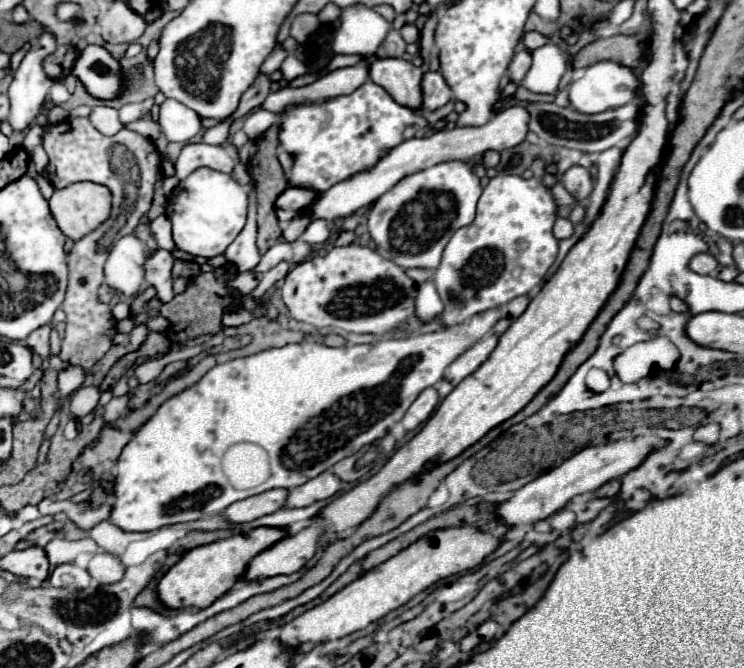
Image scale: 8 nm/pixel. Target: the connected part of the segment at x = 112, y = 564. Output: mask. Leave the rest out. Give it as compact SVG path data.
M98 552L88 562L88 572L94 580L98 580L98 584L114 584L124 576L124 566L116 556Z

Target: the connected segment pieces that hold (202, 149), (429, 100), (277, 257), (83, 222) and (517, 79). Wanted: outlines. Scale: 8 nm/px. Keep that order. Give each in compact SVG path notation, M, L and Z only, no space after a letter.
M204 142L186 144L176 160L176 178L184 180L188 178L188 174L192 174L198 168L212 168L230 174L234 164L236 164L234 158L230 158L222 146L210 146Z
M426 72L422 78L424 110L438 110L452 98L452 90L444 82L440 72Z
M278 242L274 244L260 260L256 272L268 272L270 268L274 268L280 262L288 262L288 264L300 264L304 262L304 258L308 258L312 254L312 246L306 242Z
M76 182L76 184L70 184L70 186L54 192L54 196L50 198L50 210L52 210L52 216L58 222L60 230L68 238L80 240L86 234L90 234L92 230L96 230L104 220L108 220L110 210L112 210L112 194L102 184Z
M528 50L518 52L518 54L512 58L510 66L508 66L508 78L510 78L510 82L520 84L522 78L526 76L530 64L532 64L532 56L530 56L530 52L528 52Z

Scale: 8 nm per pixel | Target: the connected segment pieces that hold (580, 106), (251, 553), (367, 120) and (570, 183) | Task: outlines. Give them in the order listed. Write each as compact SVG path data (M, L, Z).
M598 62L586 68L584 78L570 84L570 104L582 114L598 114L610 108L624 106L638 96L640 74L628 66L620 66L618 62Z
M260 526L244 534L236 534L206 546L198 546L190 550L176 566L172 566L164 578L158 582L158 596L168 608L186 608L186 606L196 606L196 608L206 608L210 606L216 598L226 594L246 572L250 560L258 556L260 552L272 548L278 540L286 538L288 532L284 528L270 528L270 526Z
M366 82L350 96L330 98L322 104L300 104L286 108L280 114L280 144L294 156L290 186L304 186L316 192L332 188L360 170L368 170L384 150L392 150L404 138L402 132L410 124L425 127L427 120L410 108L404 108L392 100L392 96L378 84Z
M572 166L562 174L562 186L574 196L576 202L586 202L588 194L592 192L592 178L590 172L582 166Z

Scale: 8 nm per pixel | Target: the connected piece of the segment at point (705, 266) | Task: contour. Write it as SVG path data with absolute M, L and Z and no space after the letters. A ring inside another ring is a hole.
M696 254L690 260L690 270L698 274L712 274L716 268L718 268L718 262L710 254Z

